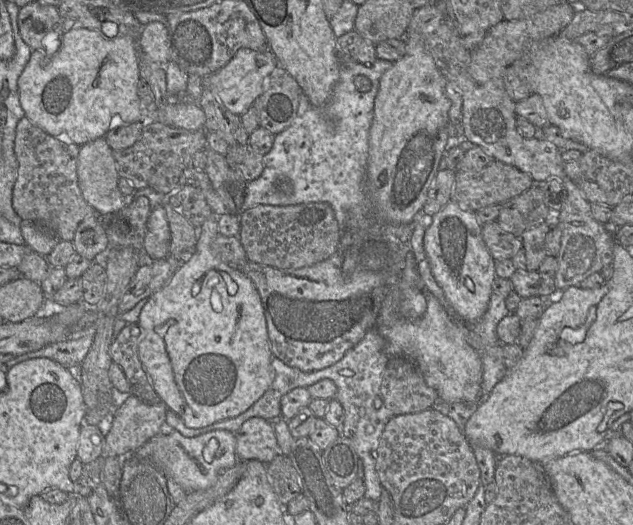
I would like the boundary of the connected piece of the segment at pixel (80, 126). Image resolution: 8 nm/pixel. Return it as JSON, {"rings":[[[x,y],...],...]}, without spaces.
{"rings":[[[74,28],[63,32],[60,39],[46,49],[33,50],[18,79],[19,99],[25,116],[46,133],[66,143],[83,146],[85,143],[117,127],[134,122],[157,121],[171,127],[187,130],[204,129],[206,116],[197,103],[184,100],[169,101],[165,106],[144,108],[137,88],[140,80],[137,41],[131,36],[108,38],[100,30]]]}

